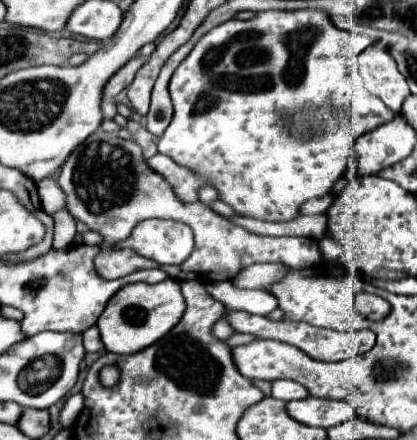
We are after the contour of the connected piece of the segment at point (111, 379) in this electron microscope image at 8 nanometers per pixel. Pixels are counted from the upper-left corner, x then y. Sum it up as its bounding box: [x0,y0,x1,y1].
[100,367,118,387]

